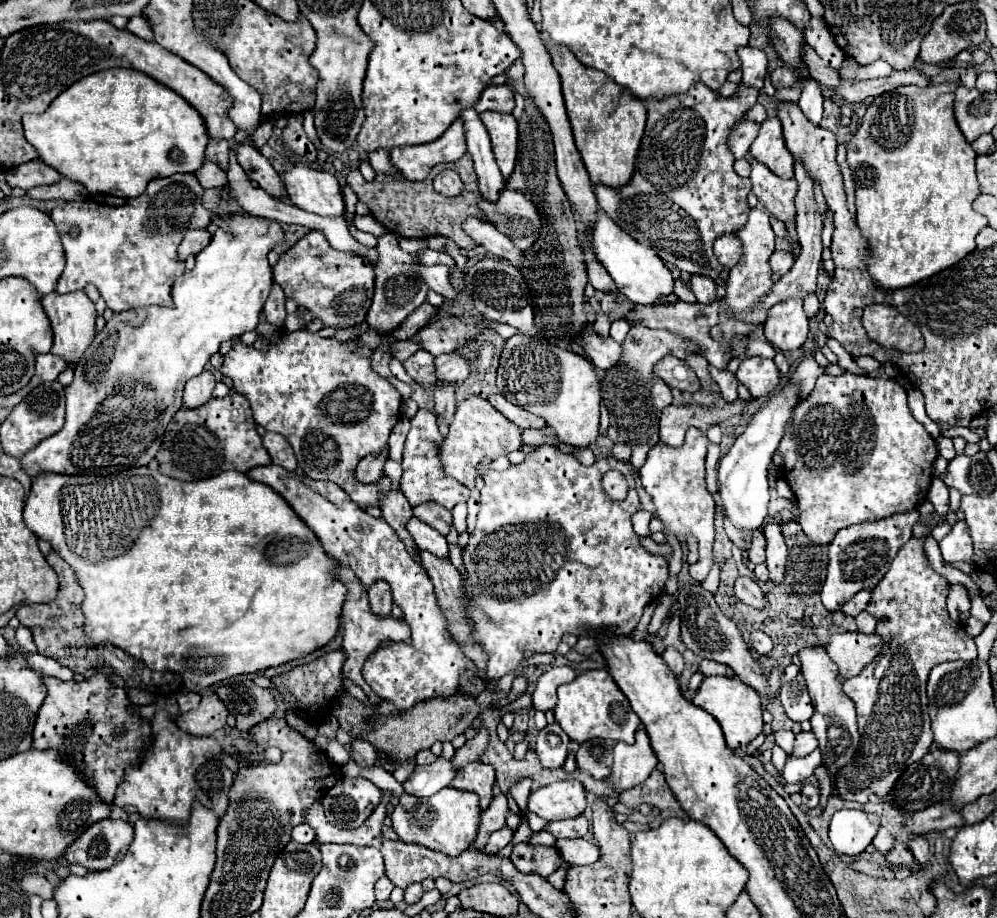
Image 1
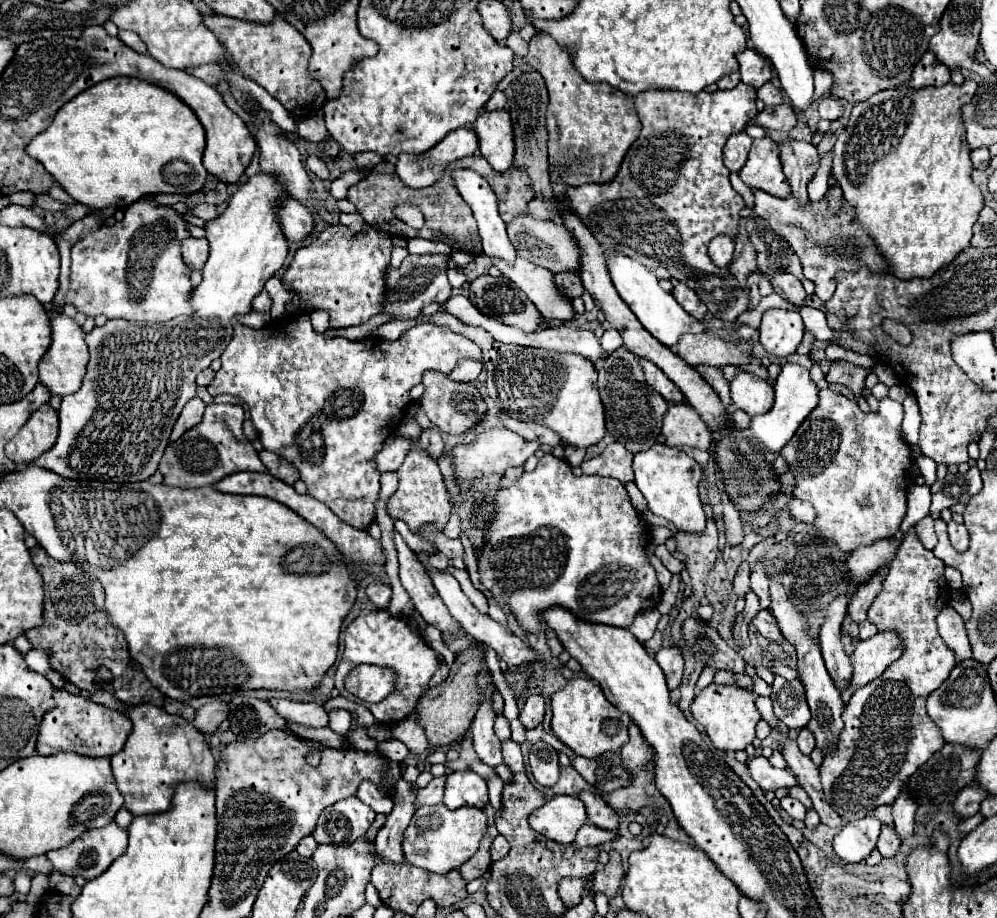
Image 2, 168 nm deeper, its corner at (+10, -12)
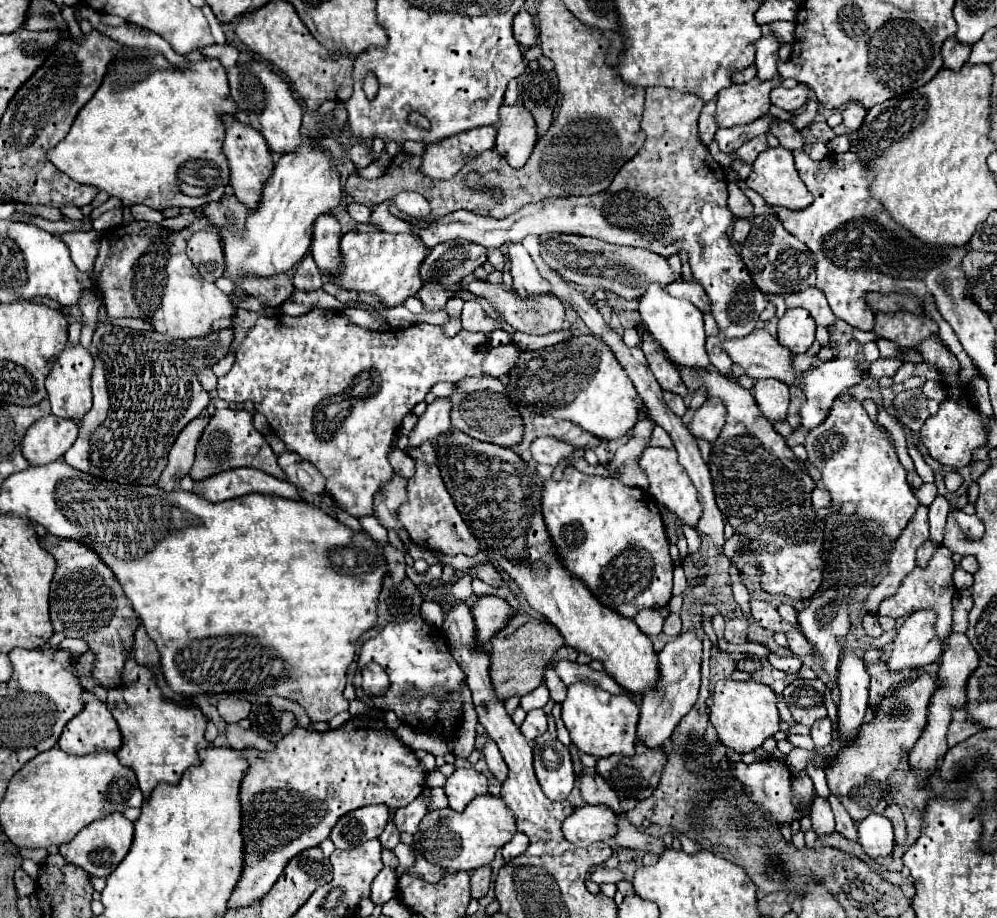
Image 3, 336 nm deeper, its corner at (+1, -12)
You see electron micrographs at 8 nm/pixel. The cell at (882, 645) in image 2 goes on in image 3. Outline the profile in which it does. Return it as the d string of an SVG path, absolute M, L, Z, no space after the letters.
M933 612L911 614L895 632L893 648L887 656L887 668L891 672L905 668L923 668L941 658L941 642L933 632Z

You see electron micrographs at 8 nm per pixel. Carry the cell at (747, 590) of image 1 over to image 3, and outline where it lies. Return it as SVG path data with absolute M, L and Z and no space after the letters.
M793 628L793 630L785 632L785 636L787 636L787 644L789 644L789 648L791 648L791 652L793 652L795 656L803 656L803 654L811 654L811 648L809 648L809 642L805 640L805 636L801 636L801 632L799 632L797 628Z

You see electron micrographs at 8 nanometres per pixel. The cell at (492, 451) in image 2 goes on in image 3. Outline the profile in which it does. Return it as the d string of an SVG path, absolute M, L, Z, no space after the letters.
M535 438L529 446L531 450L531 456L535 462L539 464L551 464L551 466L557 466L559 460L567 458L573 448L569 448L569 444L557 440L557 438Z

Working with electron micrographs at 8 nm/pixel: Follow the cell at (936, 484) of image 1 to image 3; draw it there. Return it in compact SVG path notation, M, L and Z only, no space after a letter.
M927 540L925 544L921 544L921 546L917 548L917 566L925 566L925 562L929 562L931 556L933 556L937 550L939 550L939 544L935 544L935 542L931 542L931 540Z

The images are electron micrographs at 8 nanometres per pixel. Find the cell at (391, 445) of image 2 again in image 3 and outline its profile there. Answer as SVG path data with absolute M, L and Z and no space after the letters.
M437 398L433 404L429 404L427 410L425 410L425 414L419 416L417 426L409 434L407 450L419 448L423 442L437 440L441 434L449 432L449 428L451 428L451 424L449 424L449 412L451 412L449 398Z

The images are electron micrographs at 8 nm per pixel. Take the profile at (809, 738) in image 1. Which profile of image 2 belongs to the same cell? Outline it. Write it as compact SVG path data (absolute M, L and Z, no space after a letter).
M806 728L804 730L800 730L800 734L798 734L798 746L800 746L800 750L804 752L804 754L810 754L814 748L816 748L816 740L814 740L814 736L812 736L812 732L808 732Z

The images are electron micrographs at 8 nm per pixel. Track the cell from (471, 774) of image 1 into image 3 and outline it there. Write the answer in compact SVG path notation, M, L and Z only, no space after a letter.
M457 768L445 784L445 794L453 810L463 810L473 798L487 794L487 778L473 768Z

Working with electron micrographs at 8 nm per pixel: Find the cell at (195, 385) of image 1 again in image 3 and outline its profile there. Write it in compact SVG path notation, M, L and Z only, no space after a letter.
M205 410L201 416L197 416L197 420L189 422L185 426L185 430L181 432L181 436L177 438L177 442L173 444L173 448L169 452L167 468L161 474L157 486L161 486L163 490L177 490L177 480L181 476L189 474L189 468L193 466L197 440L201 436L201 432L205 430L205 426L209 424L209 418L211 418L211 414Z

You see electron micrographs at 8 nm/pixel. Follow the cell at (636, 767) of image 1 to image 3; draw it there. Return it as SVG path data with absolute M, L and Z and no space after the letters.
M687 632L687 634L681 634L681 636L673 638L671 642L667 642L665 648L659 652L659 668L661 668L661 680L655 686L655 690L651 690L643 696L641 718L639 718L639 726L637 726L639 740L651 750L663 748L667 744L667 740L671 738L679 720L691 710L691 706L697 700L699 678L701 678L701 674L699 674L701 640L697 638L697 634Z

